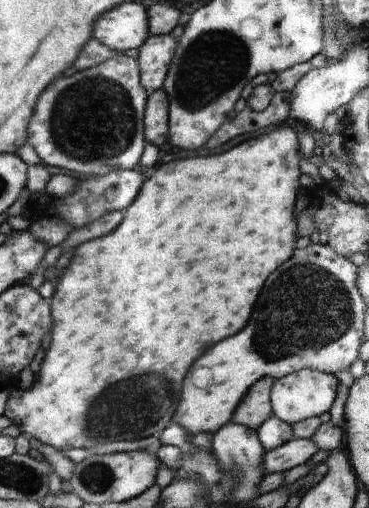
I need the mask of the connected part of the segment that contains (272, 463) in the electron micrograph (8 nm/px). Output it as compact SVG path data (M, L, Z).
M292 439L274 450L266 451L262 468L265 474L285 473L296 466L308 463L319 450L311 439Z

